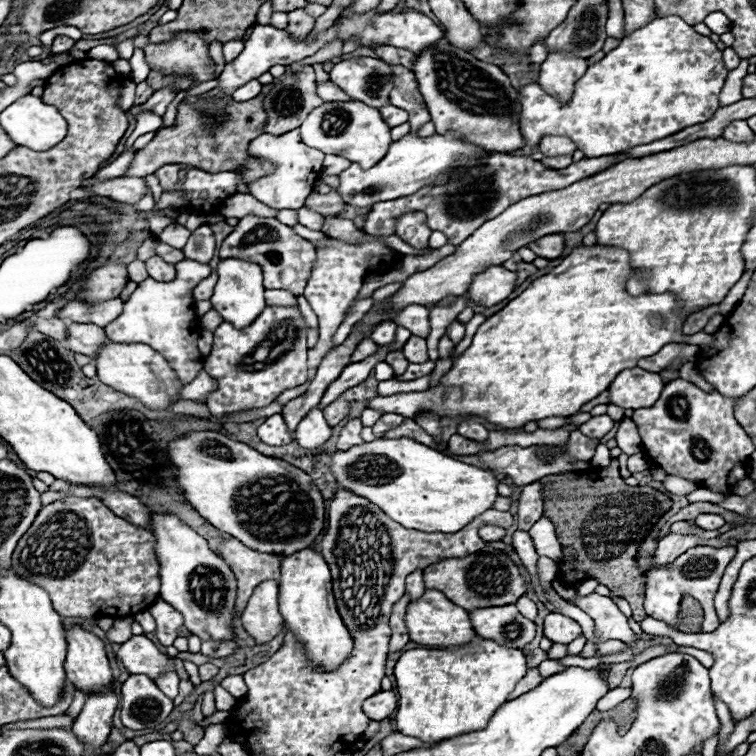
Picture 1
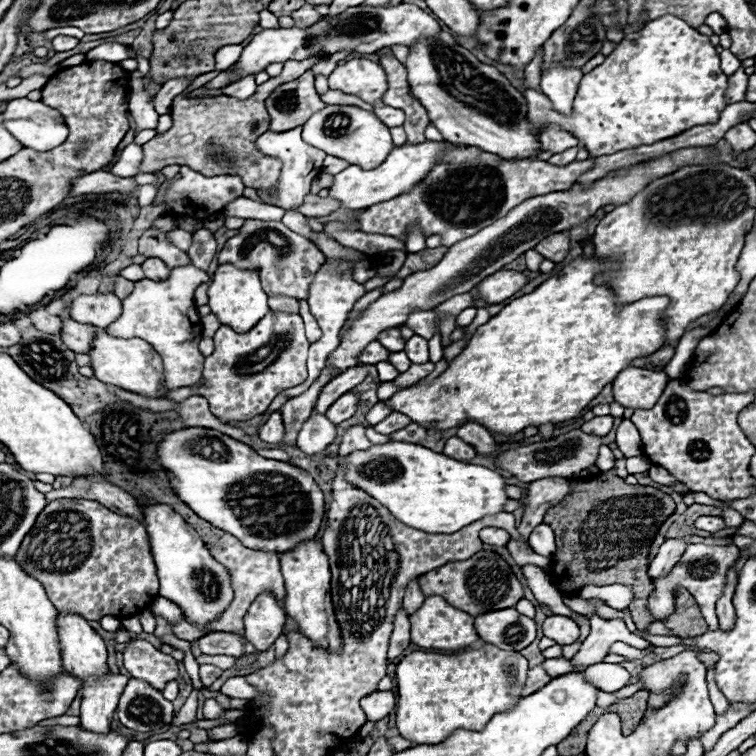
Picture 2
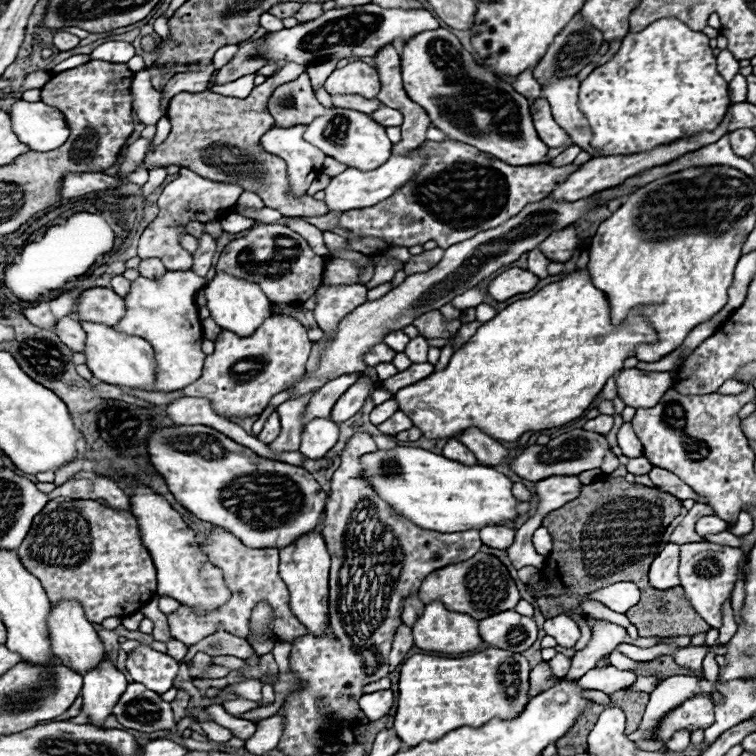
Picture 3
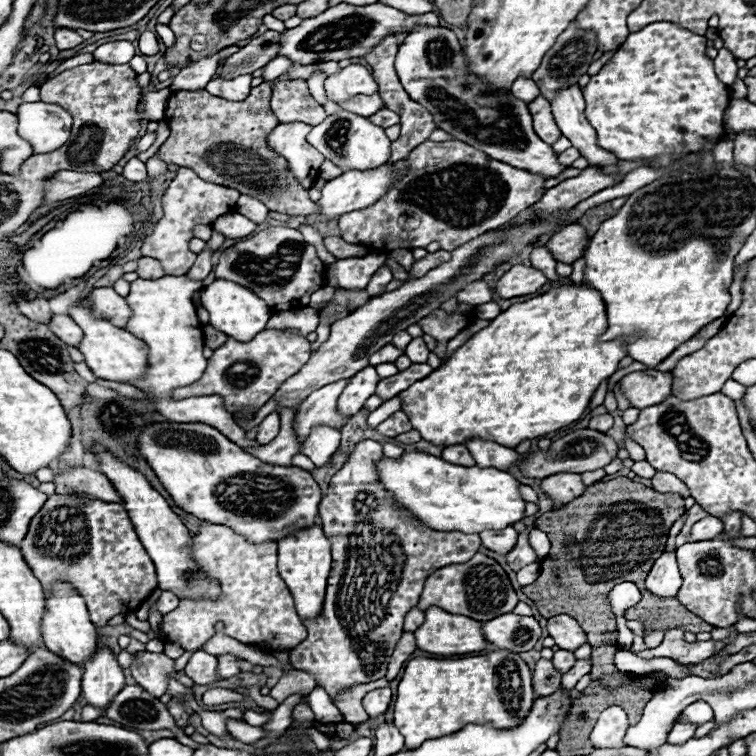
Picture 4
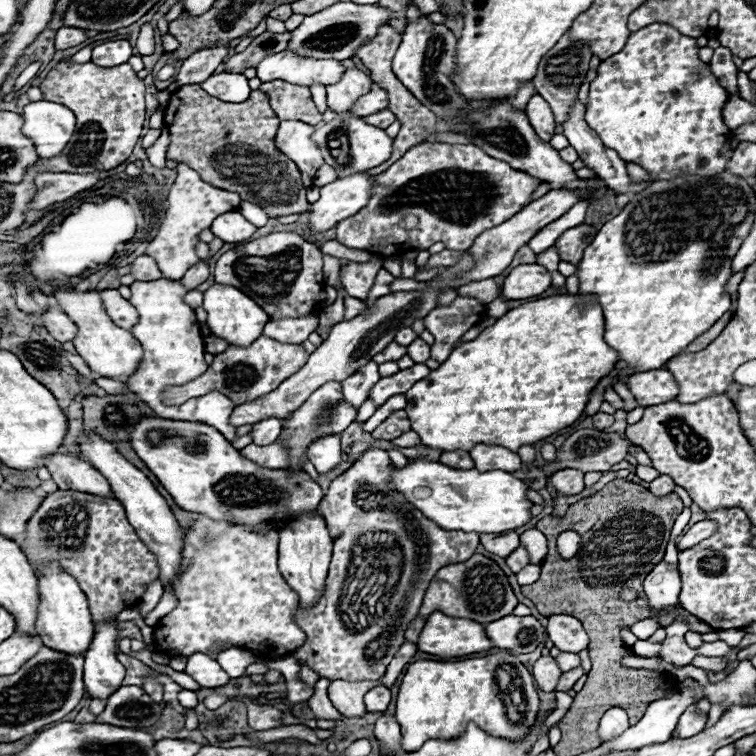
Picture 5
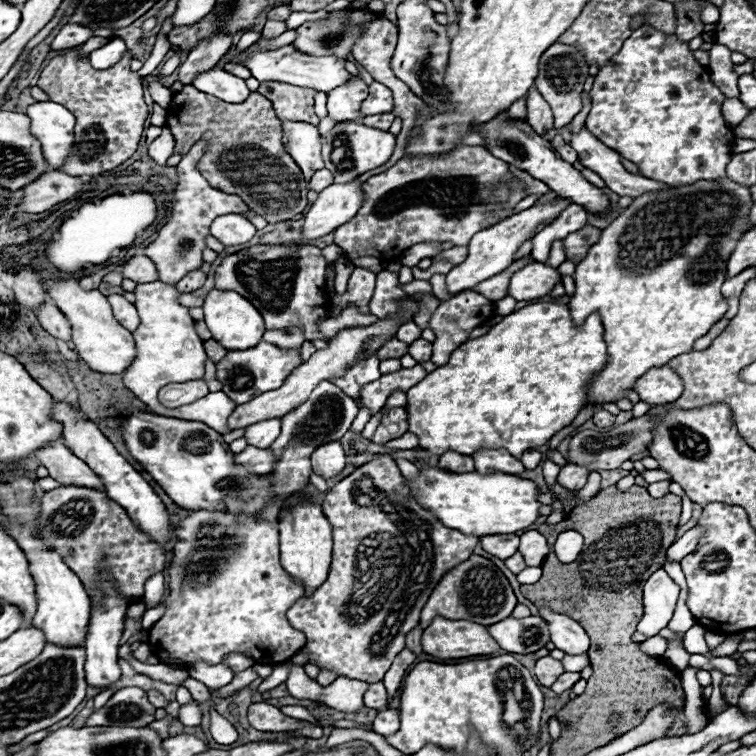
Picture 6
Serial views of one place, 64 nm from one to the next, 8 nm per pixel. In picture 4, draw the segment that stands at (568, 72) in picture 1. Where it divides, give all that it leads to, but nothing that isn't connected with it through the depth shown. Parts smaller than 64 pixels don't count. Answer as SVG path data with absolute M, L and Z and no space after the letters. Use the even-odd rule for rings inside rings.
M578 84L556 92L552 100L552 114L562 134L572 142L574 148L580 150L582 156L588 158L590 164L614 164L616 156L596 146L596 132L590 128L584 116L584 100Z

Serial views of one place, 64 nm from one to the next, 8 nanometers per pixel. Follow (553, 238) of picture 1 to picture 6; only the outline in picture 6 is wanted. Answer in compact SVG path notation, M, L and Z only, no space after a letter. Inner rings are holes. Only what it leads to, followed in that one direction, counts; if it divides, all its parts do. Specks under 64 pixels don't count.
M586 224L584 228L580 228L576 232L570 232L566 238L562 238L566 260L570 260L574 264L584 260L590 244L594 244L594 240L598 240L598 236L600 236L600 230L590 224Z

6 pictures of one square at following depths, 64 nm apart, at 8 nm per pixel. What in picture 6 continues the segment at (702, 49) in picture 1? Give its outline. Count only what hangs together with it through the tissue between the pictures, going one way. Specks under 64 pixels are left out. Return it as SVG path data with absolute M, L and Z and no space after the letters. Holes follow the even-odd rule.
M652 26L634 30L622 50L598 70L590 96L592 110L586 118L586 128L622 158L634 162L646 178L664 184L692 184L694 180L718 180L726 176L734 140L734 132L720 112L726 96L710 80L708 68L698 64L688 42L678 40L676 34L664 34Z

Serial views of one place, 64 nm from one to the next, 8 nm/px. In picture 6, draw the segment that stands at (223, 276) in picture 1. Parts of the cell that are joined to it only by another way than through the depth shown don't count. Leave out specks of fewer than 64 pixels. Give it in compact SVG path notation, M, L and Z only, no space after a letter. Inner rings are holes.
M212 288L208 296L204 298L204 320L212 336L224 346L224 348L250 348L250 344L258 344L264 332L264 318L262 314L238 292L230 290L218 290Z

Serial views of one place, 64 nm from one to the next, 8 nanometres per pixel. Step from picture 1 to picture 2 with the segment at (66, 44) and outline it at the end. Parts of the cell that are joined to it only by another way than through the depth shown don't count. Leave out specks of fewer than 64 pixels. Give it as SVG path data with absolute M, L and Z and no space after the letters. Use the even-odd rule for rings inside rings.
M56 36L52 40L52 50L54 52L66 52L66 50L72 50L76 44L78 44L78 40L72 36Z

